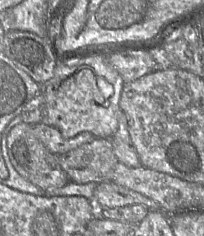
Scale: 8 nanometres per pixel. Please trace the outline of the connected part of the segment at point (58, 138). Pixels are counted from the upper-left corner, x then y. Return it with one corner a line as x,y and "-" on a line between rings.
45,123
31,125
31,130
34,137
55,155
67,153
96,138
90,132
82,132
75,137
64,138
57,128

